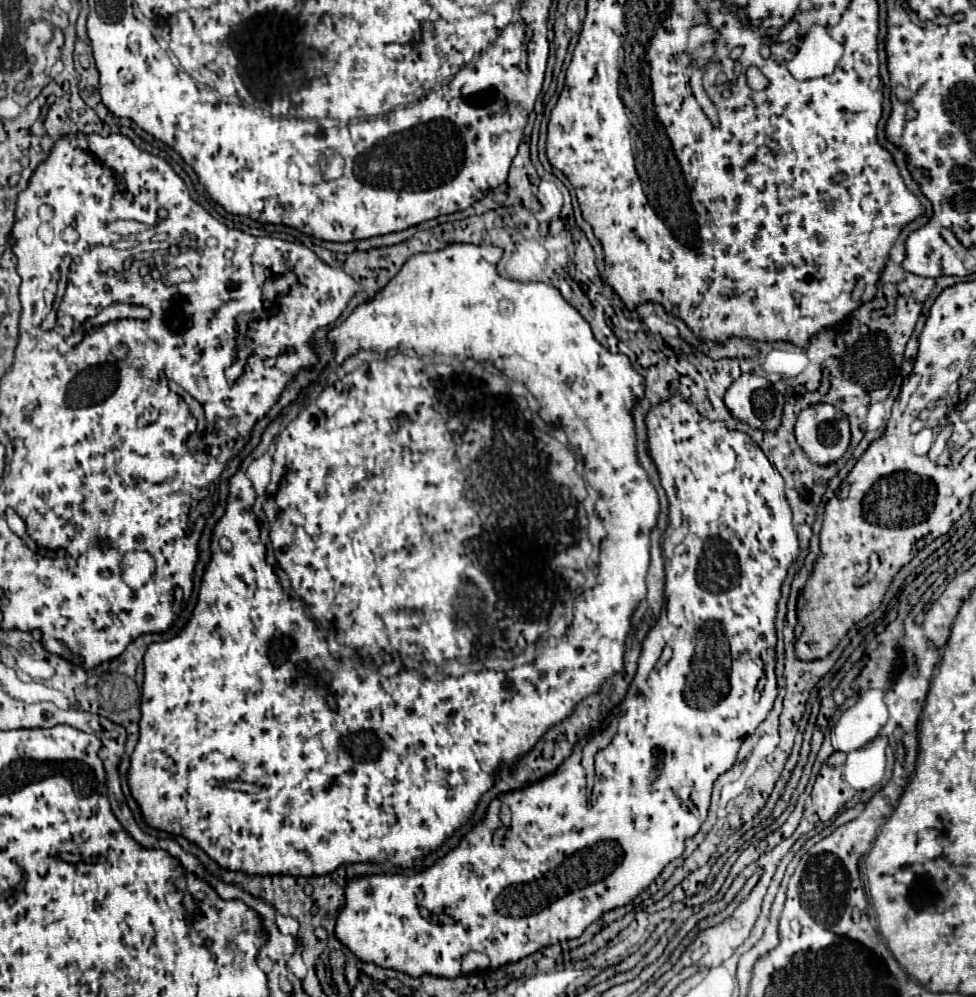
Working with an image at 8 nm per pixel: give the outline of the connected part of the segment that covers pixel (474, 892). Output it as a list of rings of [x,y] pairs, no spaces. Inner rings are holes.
[[[671,397],[671,399],[669,399],[669,401],[665,401],[665,403],[659,403],[659,405],[653,405],[653,407],[651,407],[651,411],[649,411],[649,415],[647,415],[647,429],[649,429],[649,453],[651,453],[651,457],[653,457],[653,461],[655,461],[655,465],[657,465],[657,469],[659,469],[659,477],[661,477],[661,485],[663,485],[663,487],[665,487],[665,491],[667,491],[667,499],[669,499],[669,527],[667,527],[667,531],[665,531],[665,537],[671,537],[671,535],[673,535],[673,533],[675,533],[675,531],[677,531],[677,529],[679,529],[679,534],[685,534],[685,537],[681,537],[681,541],[679,541],[679,543],[675,543],[675,547],[673,547],[673,553],[671,553],[671,557],[667,557],[667,559],[665,559],[665,563],[666,563],[666,565],[665,565],[665,609],[663,609],[663,611],[661,611],[661,615],[659,615],[659,619],[657,619],[657,623],[655,623],[655,625],[653,625],[653,627],[651,627],[651,631],[649,631],[649,635],[647,635],[647,637],[645,637],[645,641],[643,641],[643,651],[641,651],[641,657],[639,657],[639,669],[637,669],[637,675],[635,675],[635,679],[633,679],[633,683],[631,683],[631,685],[629,685],[629,691],[627,691],[627,697],[625,697],[625,701],[623,701],[623,703],[621,703],[621,709],[623,709],[623,711],[618,711],[618,712],[614,712],[614,713],[613,713],[613,714],[612,714],[612,715],[611,715],[611,717],[610,717],[610,718],[609,718],[609,719],[610,719],[610,720],[607,720],[607,722],[604,722],[604,727],[606,727],[606,728],[603,728],[603,729],[602,729],[602,730],[600,730],[600,731],[599,731],[599,732],[598,732],[598,733],[595,733],[595,734],[593,734],[593,735],[592,735],[592,736],[589,736],[589,737],[588,737],[588,738],[587,738],[587,739],[586,739],[586,740],[585,740],[585,741],[583,741],[583,744],[582,744],[582,765],[583,765],[583,767],[584,767],[584,769],[585,769],[585,770],[586,770],[586,776],[587,776],[587,781],[585,781],[585,775],[583,775],[583,767],[581,767],[581,749],[575,749],[575,751],[573,751],[573,755],[571,755],[571,757],[569,757],[569,759],[565,759],[565,763],[563,763],[563,765],[561,765],[561,767],[559,767],[559,769],[557,769],[557,771],[555,771],[555,773],[553,773],[553,775],[547,775],[547,777],[545,777],[545,779],[541,779],[541,781],[539,781],[539,783],[535,783],[535,785],[529,785],[529,787],[525,787],[525,789],[521,789],[521,791],[511,791],[511,793],[505,793],[505,795],[501,795],[501,801],[493,801],[493,803],[491,803],[491,805],[489,805],[489,811],[487,811],[487,817],[485,817],[485,821],[483,821],[483,825],[477,825],[477,827],[473,827],[473,831],[469,831],[469,833],[467,833],[467,835],[465,835],[465,837],[463,837],[463,839],[461,839],[461,843],[459,843],[459,847],[457,847],[457,849],[453,849],[453,851],[451,851],[451,853],[447,853],[447,855],[445,855],[445,857],[443,857],[443,859],[439,859],[439,861],[437,861],[437,863],[435,863],[435,865],[433,865],[433,867],[429,867],[429,869],[425,869],[425,871],[421,871],[421,873],[417,873],[417,875],[411,875],[411,877],[405,877],[405,875],[373,875],[373,877],[363,877],[363,879],[353,879],[353,881],[349,881],[349,885],[347,885],[347,887],[345,887],[345,897],[347,897],[347,903],[345,903],[345,907],[343,907],[343,909],[341,909],[341,911],[339,911],[339,917],[337,917],[337,939],[339,939],[339,941],[341,941],[341,943],[343,943],[343,945],[347,945],[347,947],[349,947],[349,949],[351,949],[351,951],[353,951],[353,953],[355,953],[355,955],[357,955],[357,957],[359,957],[359,959],[361,959],[361,961],[365,961],[365,963],[375,963],[375,965],[379,965],[379,967],[385,967],[385,969],[395,969],[395,971],[401,971],[401,973],[407,973],[407,975],[411,975],[411,977],[421,977],[421,975],[435,975],[435,977],[447,977],[447,979],[453,979],[453,977],[459,977],[459,975],[461,975],[461,971],[459,971],[459,967],[461,967],[461,957],[463,957],[463,955],[467,955],[467,953],[469,953],[469,951],[477,951],[477,953],[485,953],[485,955],[489,955],[489,959],[491,959],[491,967],[493,967],[493,969],[497,969],[497,967],[503,967],[503,965],[509,965],[509,963],[517,963],[517,961],[519,961],[519,959],[523,959],[523,957],[527,957],[527,955],[531,955],[531,953],[535,953],[535,951],[539,951],[539,949],[543,949],[543,947],[547,947],[547,945],[555,945],[555,943],[561,943],[561,941],[567,941],[567,939],[575,939],[575,937],[579,937],[579,935],[581,935],[581,933],[583,933],[583,931],[585,931],[585,929],[587,929],[587,927],[589,927],[589,925],[591,925],[591,923],[593,923],[593,921],[597,921],[597,919],[599,919],[599,917],[601,917],[601,915],[603,915],[603,913],[607,913],[607,911],[611,911],[611,909],[617,909],[617,907],[623,907],[623,905],[627,905],[627,903],[631,903],[631,901],[633,901],[633,899],[635,899],[635,897],[637,897],[637,895],[641,895],[641,893],[643,893],[643,891],[645,891],[645,889],[647,889],[647,887],[649,887],[649,885],[651,885],[651,883],[653,883],[653,881],[655,881],[655,879],[657,879],[657,877],[659,877],[659,875],[661,875],[661,871],[663,871],[663,869],[665,869],[665,867],[667,867],[667,865],[669,865],[669,863],[671,863],[671,861],[673,861],[673,859],[677,859],[677,857],[679,857],[679,855],[681,855],[681,853],[683,853],[683,851],[685,851],[685,839],[687,839],[687,837],[693,837],[693,835],[695,835],[695,833],[697,833],[697,831],[699,831],[699,827],[701,827],[701,823],[703,823],[703,821],[705,821],[705,817],[707,817],[707,809],[709,809],[709,799],[711,799],[711,787],[713,787],[713,781],[715,781],[715,779],[717,779],[717,777],[719,777],[719,775],[721,775],[721,773],[725,773],[725,771],[729,771],[729,769],[731,769],[731,767],[733,767],[733,763],[735,763],[735,759],[737,759],[737,751],[739,751],[739,747],[741,747],[741,743],[743,743],[743,739],[745,739],[745,737],[747,737],[747,735],[751,735],[751,733],[755,733],[755,729],[757,729],[757,725],[759,725],[759,723],[761,723],[761,721],[763,721],[763,719],[765,719],[765,717],[767,717],[767,715],[769,715],[769,711],[771,711],[771,707],[773,707],[773,703],[775,703],[775,699],[777,699],[777,677],[775,677],[775,663],[777,663],[777,657],[775,657],[775,645],[777,645],[777,633],[775,633],[775,617],[777,617],[777,601],[779,601],[779,597],[781,597],[781,585],[783,585],[783,581],[785,581],[785,575],[787,575],[787,569],[789,569],[789,565],[791,565],[791,563],[793,563],[793,561],[795,561],[795,559],[797,559],[797,557],[799,557],[799,541],[797,541],[797,533],[795,533],[795,531],[793,531],[793,521],[791,521],[791,509],[789,509],[789,505],[787,505],[787,499],[785,499],[785,489],[783,489],[783,477],[781,477],[781,475],[779,475],[779,473],[777,473],[777,471],[775,471],[775,467],[773,467],[773,465],[771,465],[771,463],[769,463],[769,459],[767,459],[767,457],[765,457],[765,453],[763,453],[763,451],[761,451],[761,447],[759,447],[759,445],[755,445],[755,443],[753,443],[753,441],[751,441],[751,439],[749,439],[749,435],[745,435],[745,433],[739,433],[739,431],[729,431],[729,429],[727,429],[727,425],[725,425],[725,423],[721,423],[721,421],[709,421],[709,419],[707,419],[707,417],[701,417],[701,415],[699,415],[699,413],[697,413],[697,411],[695,411],[695,407],[693,407],[693,405],[691,405],[691,403],[685,403],[685,401],[681,401],[681,399],[679,399],[679,397]],[[665,647],[669,647],[669,649],[671,649],[671,659],[669,659],[669,661],[667,661],[667,663],[663,663],[663,667],[659,667],[659,669],[657,669],[657,663],[659,663],[659,661],[661,661],[661,655],[663,655],[663,651],[665,651]],[[594,781],[595,781],[595,785],[593,785],[593,789],[591,789],[591,795],[589,795],[589,805],[587,805],[587,791],[585,791],[585,785],[587,785],[587,783],[594,783]],[[499,803],[501,803],[501,805],[503,805],[503,803],[505,803],[505,805],[507,805],[507,807],[509,807],[509,811],[511,811],[511,825],[509,825],[509,827],[505,827],[505,825],[503,825],[503,821],[501,821],[501,813],[499,813]],[[439,913],[447,913],[447,915],[449,915],[449,917],[451,917],[451,919],[455,919],[455,923],[449,923],[449,925],[447,925],[447,923],[443,923],[443,921],[441,921],[441,919],[439,919]]]

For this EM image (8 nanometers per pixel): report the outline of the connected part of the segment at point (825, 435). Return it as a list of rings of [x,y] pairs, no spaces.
[[[827,403],[811,405],[799,413],[795,437],[813,463],[829,465],[843,457],[849,447],[847,415]]]

